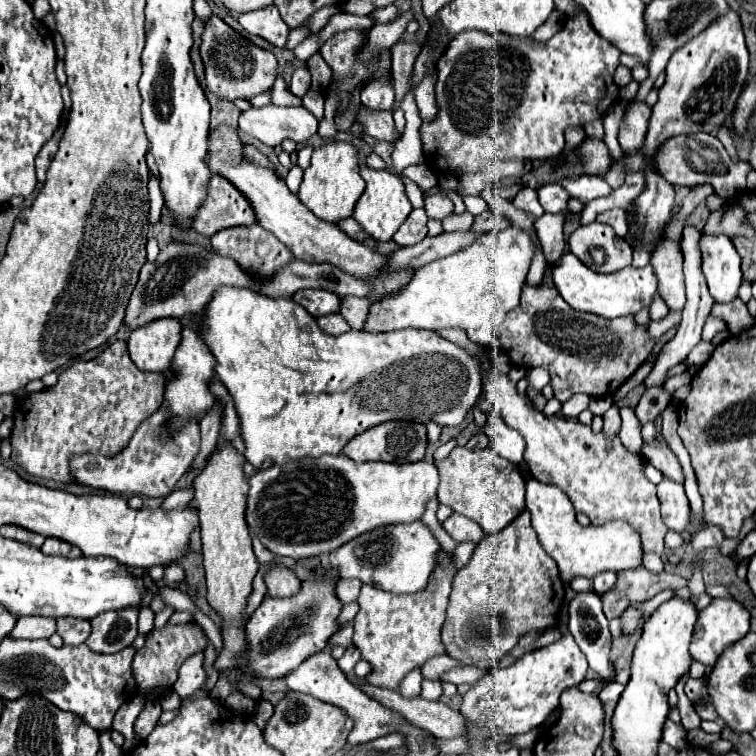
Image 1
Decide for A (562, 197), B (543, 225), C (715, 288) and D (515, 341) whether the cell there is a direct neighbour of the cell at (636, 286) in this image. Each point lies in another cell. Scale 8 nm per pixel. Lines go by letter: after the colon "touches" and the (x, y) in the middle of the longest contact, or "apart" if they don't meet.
A: apart
B: touches (558, 259)
C: apart
D: touches (581, 310)

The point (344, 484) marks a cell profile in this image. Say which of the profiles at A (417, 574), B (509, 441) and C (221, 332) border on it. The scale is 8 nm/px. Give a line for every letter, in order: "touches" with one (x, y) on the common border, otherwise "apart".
A: touches (371, 530)
B: apart
C: touches (308, 456)

